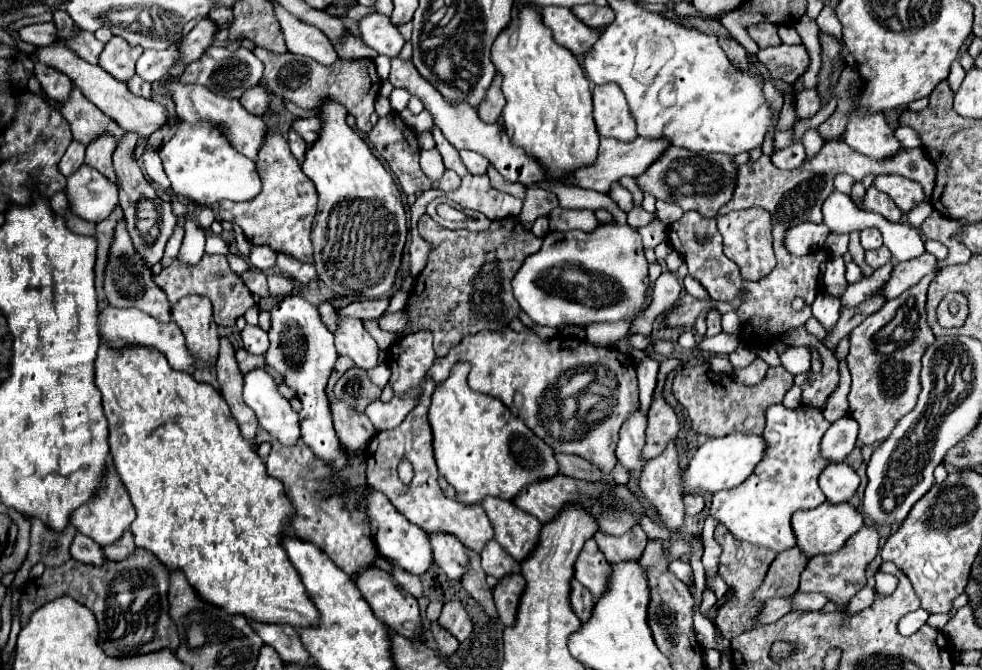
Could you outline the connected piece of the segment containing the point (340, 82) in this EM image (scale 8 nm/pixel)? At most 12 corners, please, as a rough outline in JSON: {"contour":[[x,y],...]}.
{"contour":[[256,46],[268,90],[304,110],[336,100],[370,132],[372,60],[322,66]]}

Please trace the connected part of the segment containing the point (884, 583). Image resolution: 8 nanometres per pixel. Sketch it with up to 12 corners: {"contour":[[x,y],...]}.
{"contour":[[876,572],[875,589],[878,594],[888,594],[898,578]]}

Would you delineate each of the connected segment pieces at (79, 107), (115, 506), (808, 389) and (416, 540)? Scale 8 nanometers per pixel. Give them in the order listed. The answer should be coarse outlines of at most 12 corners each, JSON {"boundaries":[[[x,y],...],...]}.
{"boundaries":[[[76,88],[60,112],[84,146],[124,130]],[[114,464],[70,524],[96,544],[114,544],[134,522]],[[824,345],[817,348],[824,368],[820,374],[800,374],[806,406],[824,408],[838,386],[838,360]],[[370,490],[368,516],[378,552],[410,574],[434,556],[422,528]]]}

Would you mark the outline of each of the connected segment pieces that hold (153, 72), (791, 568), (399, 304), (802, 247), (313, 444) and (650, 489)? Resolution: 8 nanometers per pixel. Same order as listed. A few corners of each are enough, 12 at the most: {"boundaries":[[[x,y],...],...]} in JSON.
{"boundaries":[[[178,44],[168,50],[144,50],[136,74],[146,82],[168,78],[178,58]],[[800,548],[778,554],[754,600],[796,594],[810,556]],[[396,291],[384,314],[402,310],[410,291]],[[802,222],[786,232],[792,256],[822,250],[830,230]],[[296,294],[270,312],[266,364],[298,392],[302,440],[334,468],[348,454],[324,392],[334,334]],[[676,440],[646,462],[644,498],[668,528],[682,528]]]}

